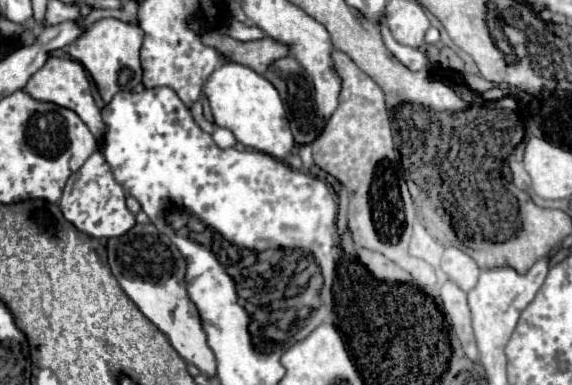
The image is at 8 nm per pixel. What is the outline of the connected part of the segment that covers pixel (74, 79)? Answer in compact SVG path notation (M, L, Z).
M51 57L31 79L29 83L23 87L25 93L29 93L33 99L37 101L47 101L47 103L55 103L59 107L65 107L65 109L71 109L75 111L81 121L91 129L93 137L99 141L99 137L103 137L103 121L101 121L101 113L91 97L91 89L89 89L89 79L87 79L87 73L83 69L81 63L73 61L73 59L59 59L59 57Z

